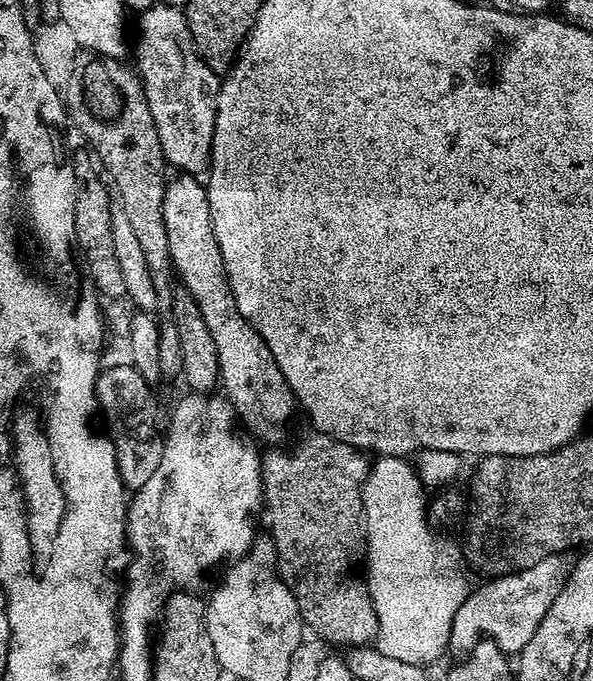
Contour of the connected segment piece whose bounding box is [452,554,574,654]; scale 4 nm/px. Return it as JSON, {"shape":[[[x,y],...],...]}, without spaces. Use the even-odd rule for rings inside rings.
{"shape":[[[567,555],[551,556],[535,564],[530,570],[522,570],[513,576],[499,577],[500,592],[496,592],[484,608],[476,608],[471,612],[471,607],[465,606],[458,610],[458,614],[452,623],[452,639],[454,648],[468,654],[473,651],[476,644],[476,636],[488,635],[497,644],[499,651],[504,654],[523,653],[524,647],[532,638],[540,626],[540,620],[547,615],[569,575],[574,567],[573,561],[568,561]]]}

